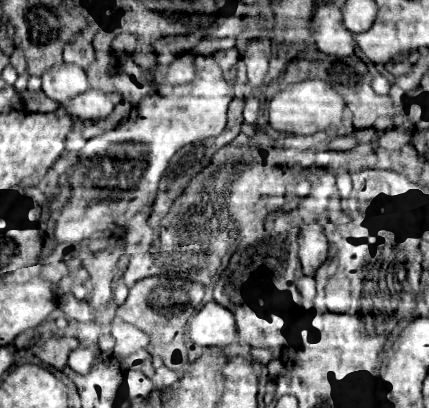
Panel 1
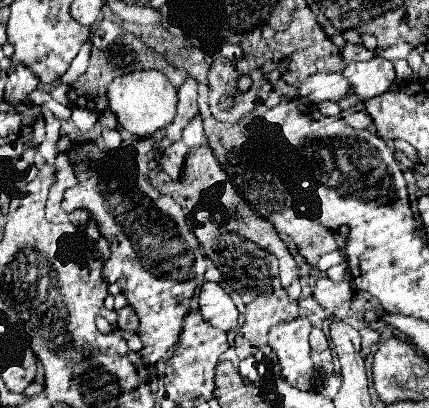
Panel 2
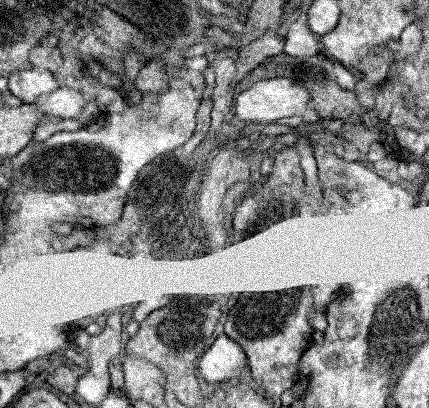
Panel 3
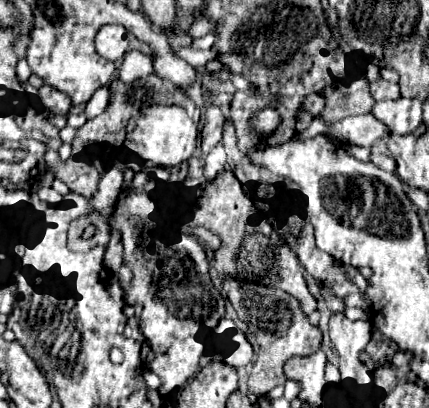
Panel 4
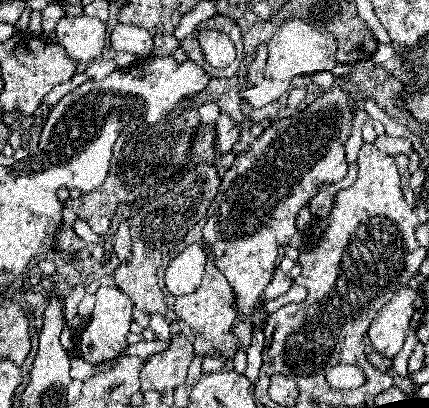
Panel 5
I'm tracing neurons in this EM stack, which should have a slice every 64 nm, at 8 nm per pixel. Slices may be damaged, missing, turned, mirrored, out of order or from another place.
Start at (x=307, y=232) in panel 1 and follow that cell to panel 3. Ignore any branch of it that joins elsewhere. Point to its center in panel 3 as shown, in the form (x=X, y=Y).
(x=324, y=294)

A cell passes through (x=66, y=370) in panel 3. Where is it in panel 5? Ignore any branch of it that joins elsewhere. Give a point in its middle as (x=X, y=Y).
(x=37, y=303)

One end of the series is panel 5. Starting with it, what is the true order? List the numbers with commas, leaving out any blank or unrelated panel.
5, 2, 4, 3, 1

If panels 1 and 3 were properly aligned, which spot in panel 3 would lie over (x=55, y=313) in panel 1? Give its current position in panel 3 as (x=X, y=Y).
(x=65, y=345)

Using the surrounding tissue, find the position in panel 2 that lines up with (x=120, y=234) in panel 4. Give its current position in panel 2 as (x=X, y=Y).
(x=100, y=201)

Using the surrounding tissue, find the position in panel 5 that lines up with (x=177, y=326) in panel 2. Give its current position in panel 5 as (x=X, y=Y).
(x=228, y=290)

